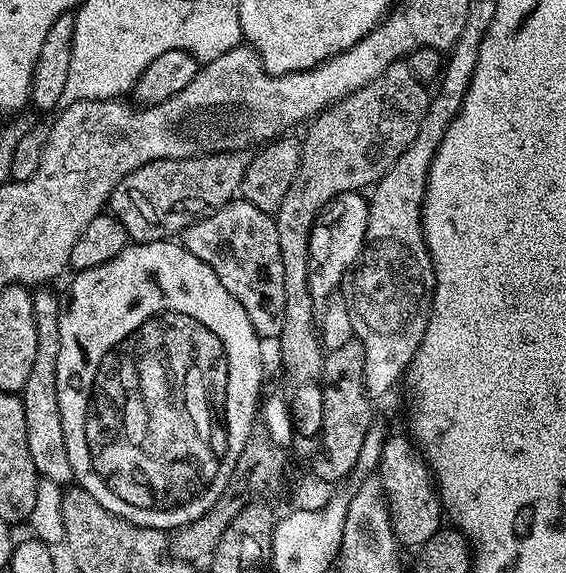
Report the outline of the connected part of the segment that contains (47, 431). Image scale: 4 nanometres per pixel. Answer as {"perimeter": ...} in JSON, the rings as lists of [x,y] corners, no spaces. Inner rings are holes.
{"perimeter":[[[48,290],[32,292],[32,305],[34,306],[34,326],[38,330],[38,351],[34,353],[30,374],[26,378],[26,386],[19,392],[22,410],[26,410],[26,447],[30,449],[30,459],[34,462],[37,476],[48,480],[52,484],[68,486],[73,483],[70,454],[66,454],[66,438],[62,434],[62,410],[58,410],[58,350],[60,349],[60,314],[62,300]]]}

